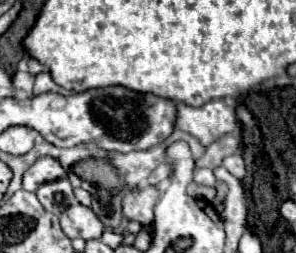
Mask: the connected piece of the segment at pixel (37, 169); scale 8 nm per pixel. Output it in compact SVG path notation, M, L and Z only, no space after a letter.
M40 157L22 177L22 189L26 191L36 191L42 183L48 181L56 181L66 177L66 169L62 169L62 165L52 159L52 157Z

